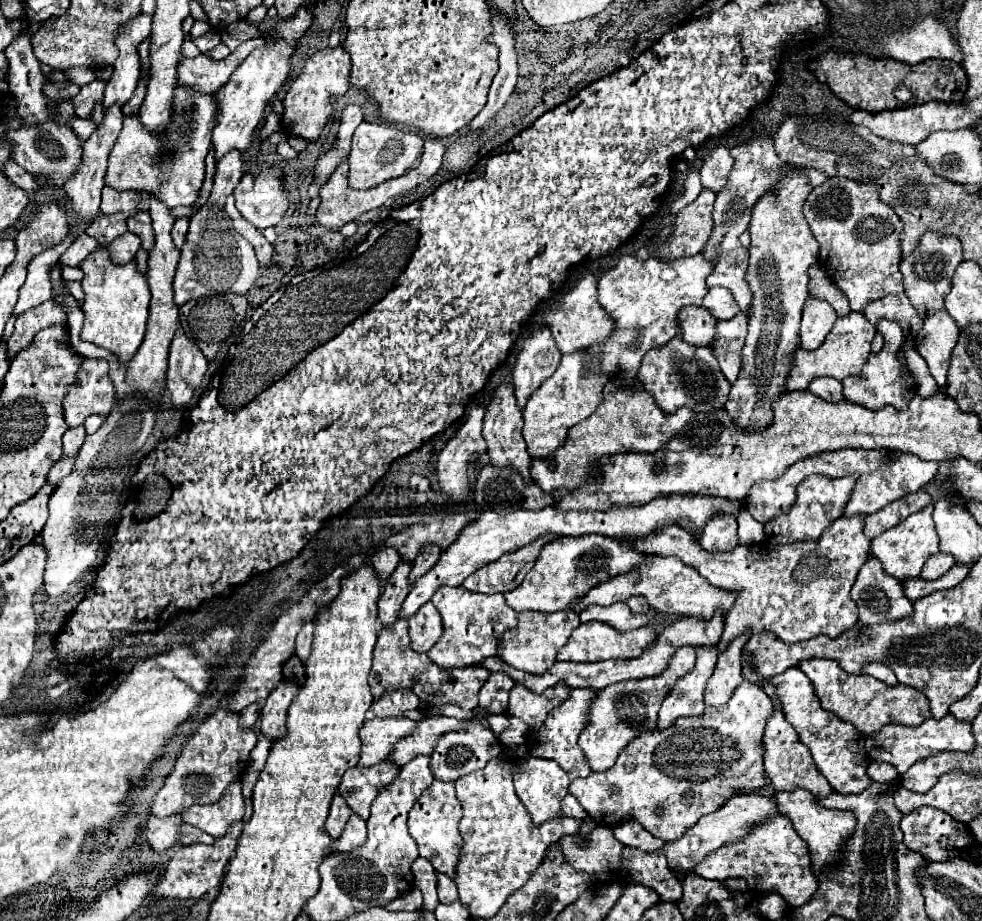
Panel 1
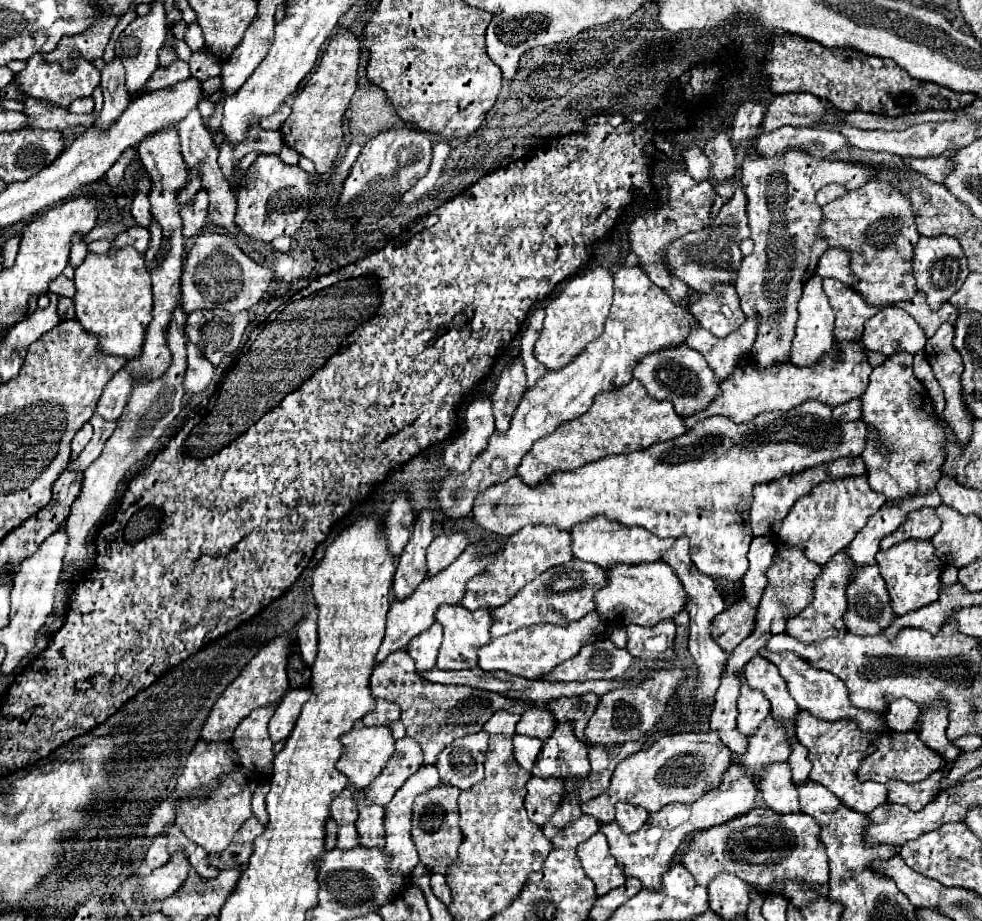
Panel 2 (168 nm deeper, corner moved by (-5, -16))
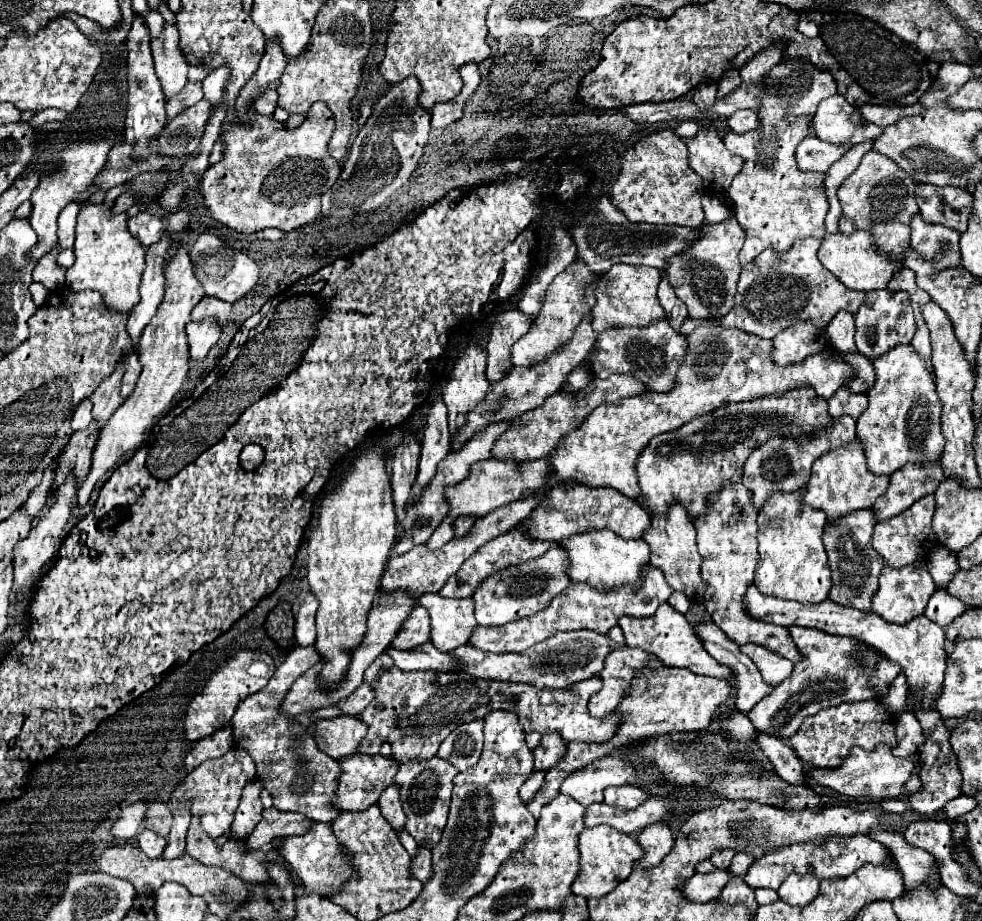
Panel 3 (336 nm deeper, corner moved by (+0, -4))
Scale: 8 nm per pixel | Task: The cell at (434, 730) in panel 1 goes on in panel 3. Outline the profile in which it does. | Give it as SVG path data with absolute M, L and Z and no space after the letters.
M359 754L351 760L339 760L343 764L343 776L339 780L335 808L359 812L377 804L379 794L393 784L399 770L399 762L381 754Z

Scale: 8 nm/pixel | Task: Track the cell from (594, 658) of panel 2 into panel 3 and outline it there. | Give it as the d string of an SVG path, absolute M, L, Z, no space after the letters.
M575 630L575 632L559 632L557 636L551 636L551 640L545 640L543 644L531 648L531 652L523 654L485 654L485 652L475 652L467 644L459 648L459 652L453 652L453 656L459 656L459 660L463 660L465 672L485 680L527 682L537 688L567 688L579 680L591 678L593 674L601 672L609 652L611 648L607 644L603 646L597 644L593 630Z

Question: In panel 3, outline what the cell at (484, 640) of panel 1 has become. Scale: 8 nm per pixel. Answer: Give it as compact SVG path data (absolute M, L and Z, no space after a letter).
M423 594L419 604L431 616L431 642L439 652L453 652L465 646L479 626L475 620L475 602L471 598L445 598L441 594Z

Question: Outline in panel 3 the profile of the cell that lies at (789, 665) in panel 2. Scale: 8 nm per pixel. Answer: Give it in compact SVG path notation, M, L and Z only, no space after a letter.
M725 484L721 492L711 496L713 510L695 520L697 528L697 548L703 558L701 576L707 582L705 608L711 614L713 622L739 646L757 644L779 656L785 656L793 664L803 660L801 652L793 644L787 628L767 622L757 622L743 612L743 592L747 584L753 582L753 574L759 562L757 554L757 512L751 508L751 494L739 484Z

